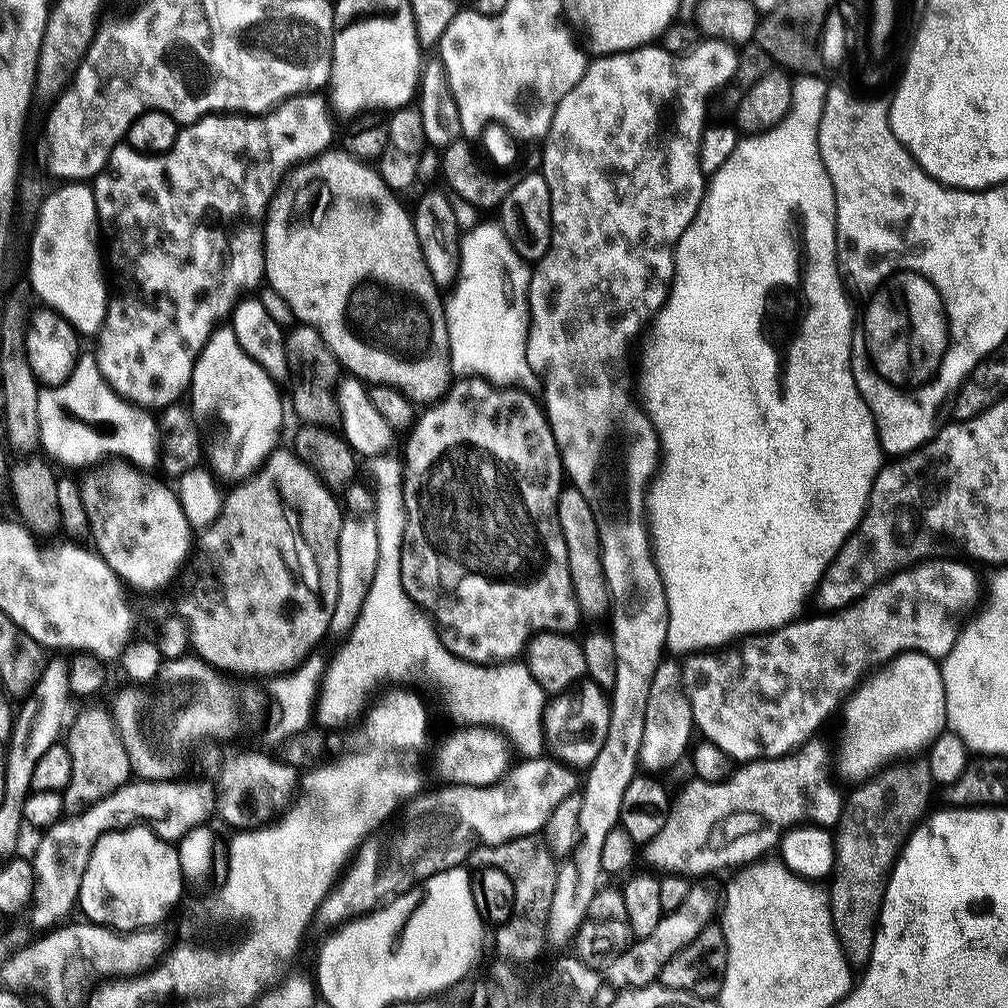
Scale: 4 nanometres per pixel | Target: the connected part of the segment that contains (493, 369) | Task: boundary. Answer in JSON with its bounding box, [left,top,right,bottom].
[444,222,534,386]

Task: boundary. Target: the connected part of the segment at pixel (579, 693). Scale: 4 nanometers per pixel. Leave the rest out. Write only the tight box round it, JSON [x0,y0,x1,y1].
[544,682,609,770]

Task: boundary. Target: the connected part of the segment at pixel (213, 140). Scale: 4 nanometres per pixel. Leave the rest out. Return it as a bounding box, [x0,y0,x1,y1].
[90,92,333,410]

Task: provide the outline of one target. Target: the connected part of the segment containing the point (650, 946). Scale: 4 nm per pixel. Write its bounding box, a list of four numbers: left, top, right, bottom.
[602,882,718,990]

